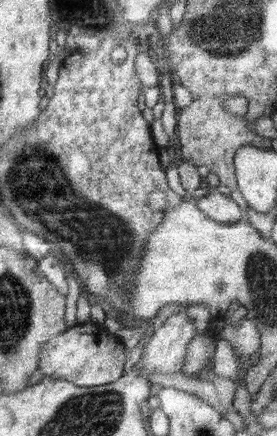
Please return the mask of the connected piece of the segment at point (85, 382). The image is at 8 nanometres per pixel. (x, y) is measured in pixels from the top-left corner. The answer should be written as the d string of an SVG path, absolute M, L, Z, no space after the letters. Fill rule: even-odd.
M94 322L75 323L68 330L45 343L40 355L40 369L47 376L69 380L77 386L102 386L116 382L123 375L129 349L119 340Z

